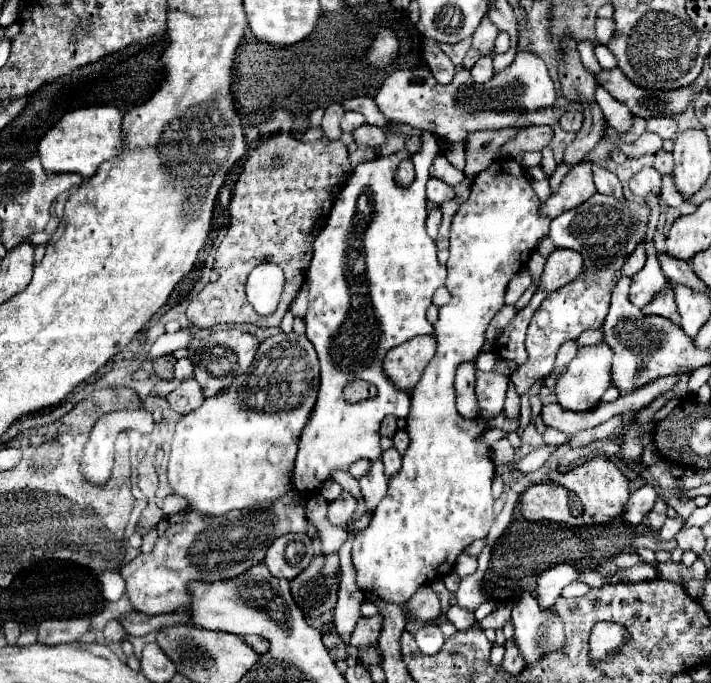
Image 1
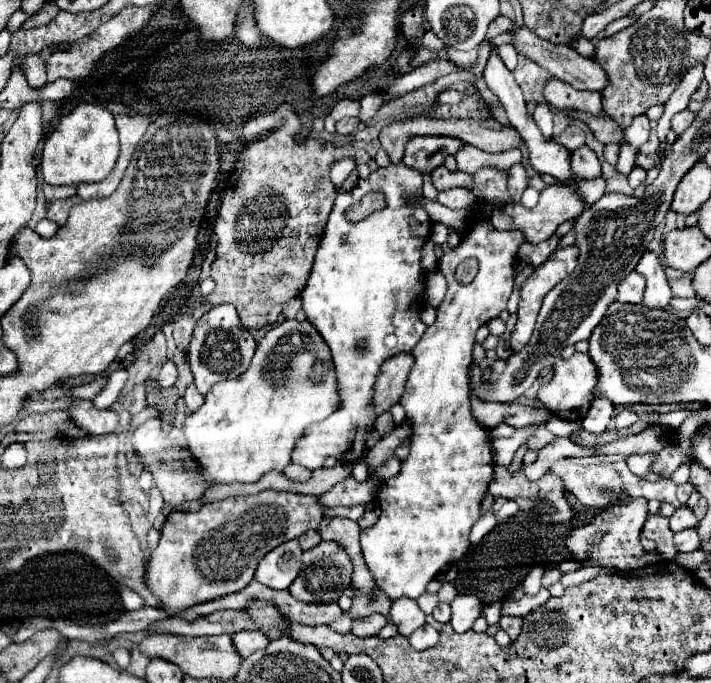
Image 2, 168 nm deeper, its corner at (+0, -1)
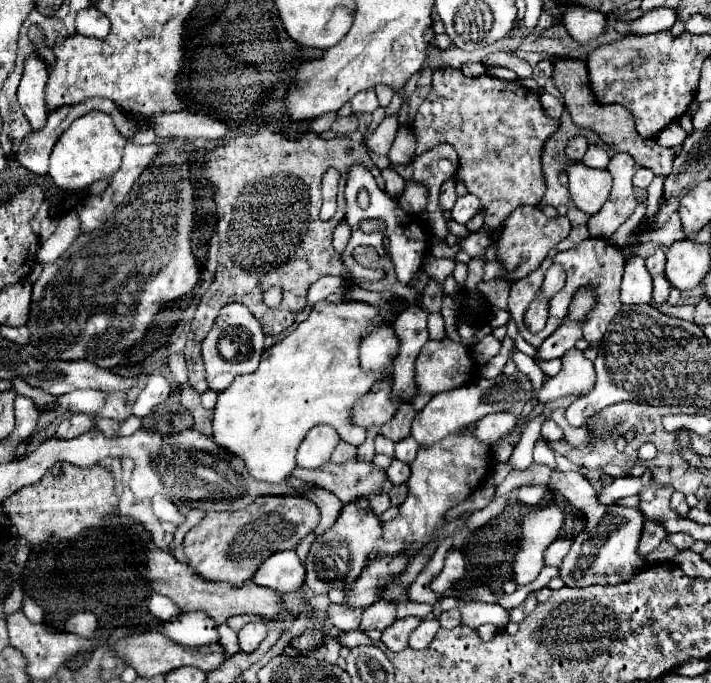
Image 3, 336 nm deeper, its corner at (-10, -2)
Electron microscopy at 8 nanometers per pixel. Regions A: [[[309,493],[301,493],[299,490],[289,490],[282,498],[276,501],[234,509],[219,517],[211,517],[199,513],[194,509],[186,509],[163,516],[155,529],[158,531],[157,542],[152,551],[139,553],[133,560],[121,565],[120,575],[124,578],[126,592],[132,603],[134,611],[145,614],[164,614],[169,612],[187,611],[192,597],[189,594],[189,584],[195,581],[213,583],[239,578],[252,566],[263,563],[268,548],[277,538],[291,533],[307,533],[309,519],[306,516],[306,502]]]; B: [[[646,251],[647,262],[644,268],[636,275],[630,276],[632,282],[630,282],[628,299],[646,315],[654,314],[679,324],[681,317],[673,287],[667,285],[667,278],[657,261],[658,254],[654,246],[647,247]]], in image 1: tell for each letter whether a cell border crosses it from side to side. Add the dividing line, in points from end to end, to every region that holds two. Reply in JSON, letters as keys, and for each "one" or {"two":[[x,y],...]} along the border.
{"A":"one","B":{"two":[[666,284],[653,297],[641,309]]}}

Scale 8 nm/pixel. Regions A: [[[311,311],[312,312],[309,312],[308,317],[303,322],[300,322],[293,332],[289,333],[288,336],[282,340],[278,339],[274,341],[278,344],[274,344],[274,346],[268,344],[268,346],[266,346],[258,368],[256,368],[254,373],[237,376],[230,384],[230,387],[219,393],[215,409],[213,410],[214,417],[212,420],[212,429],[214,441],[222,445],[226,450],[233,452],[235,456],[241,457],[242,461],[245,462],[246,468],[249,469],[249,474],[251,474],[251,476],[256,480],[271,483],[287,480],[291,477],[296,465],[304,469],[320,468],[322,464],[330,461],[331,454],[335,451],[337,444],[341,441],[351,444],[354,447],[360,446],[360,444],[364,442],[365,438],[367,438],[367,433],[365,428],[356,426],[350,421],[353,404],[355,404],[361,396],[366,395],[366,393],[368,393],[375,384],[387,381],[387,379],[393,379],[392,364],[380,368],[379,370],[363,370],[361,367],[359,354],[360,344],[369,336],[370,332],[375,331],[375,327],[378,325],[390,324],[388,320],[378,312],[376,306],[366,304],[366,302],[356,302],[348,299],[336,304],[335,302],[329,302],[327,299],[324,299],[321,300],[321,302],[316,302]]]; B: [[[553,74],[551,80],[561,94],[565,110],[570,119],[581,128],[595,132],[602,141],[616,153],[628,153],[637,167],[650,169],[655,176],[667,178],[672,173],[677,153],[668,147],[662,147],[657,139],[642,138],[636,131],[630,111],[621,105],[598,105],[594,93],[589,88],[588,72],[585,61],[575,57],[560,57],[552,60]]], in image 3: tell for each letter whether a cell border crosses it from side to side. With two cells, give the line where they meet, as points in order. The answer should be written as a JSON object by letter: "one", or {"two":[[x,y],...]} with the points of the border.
{"A":{"two":[[341,440],[330,423],[316,424],[303,437],[297,448],[297,464]]},"B":"one"}

